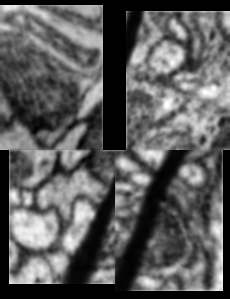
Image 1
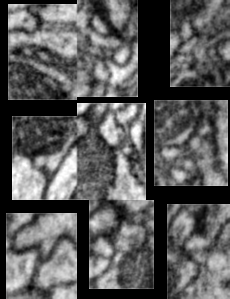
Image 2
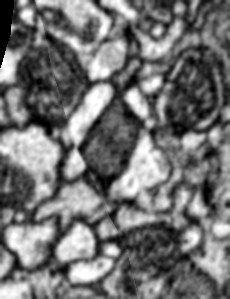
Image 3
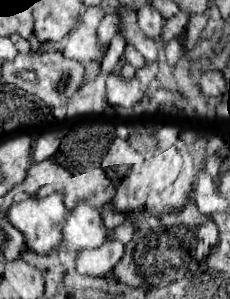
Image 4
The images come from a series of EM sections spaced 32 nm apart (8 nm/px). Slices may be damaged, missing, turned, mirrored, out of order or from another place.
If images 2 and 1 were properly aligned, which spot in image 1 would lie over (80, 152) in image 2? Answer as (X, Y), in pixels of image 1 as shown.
(94, 147)

